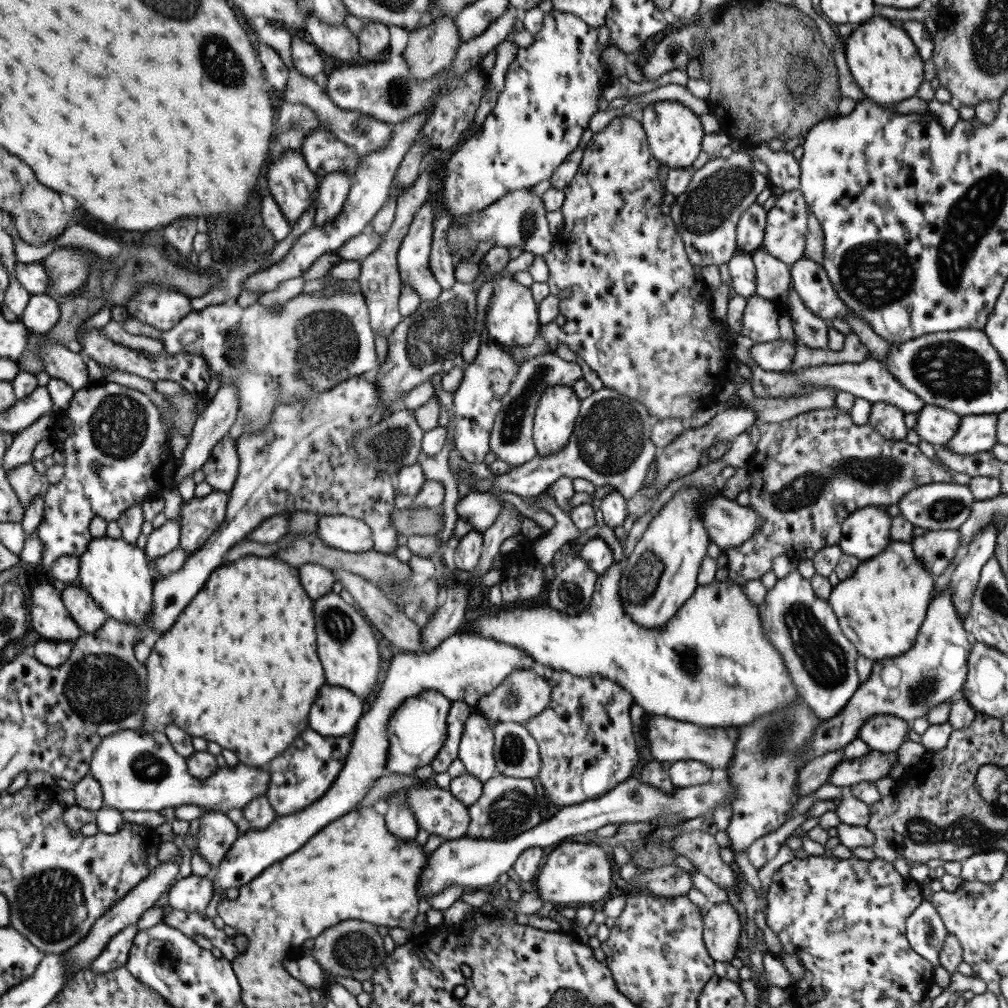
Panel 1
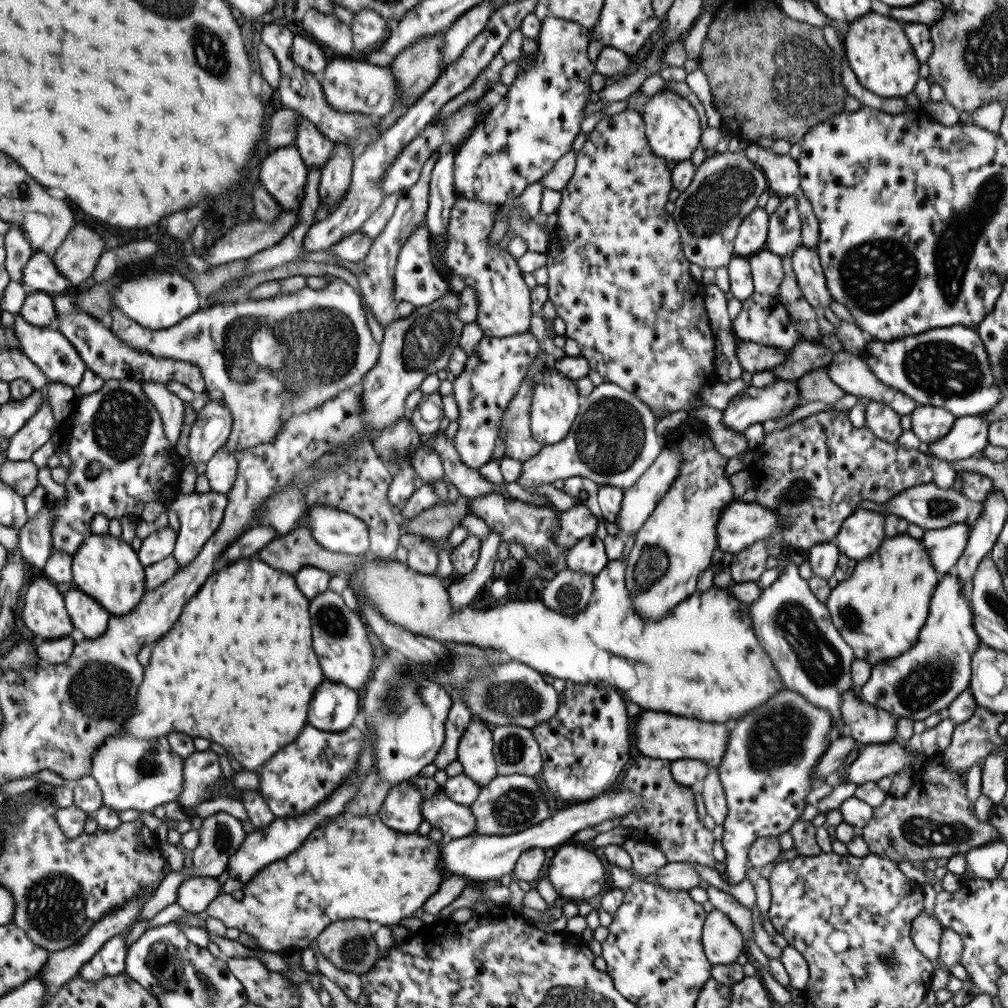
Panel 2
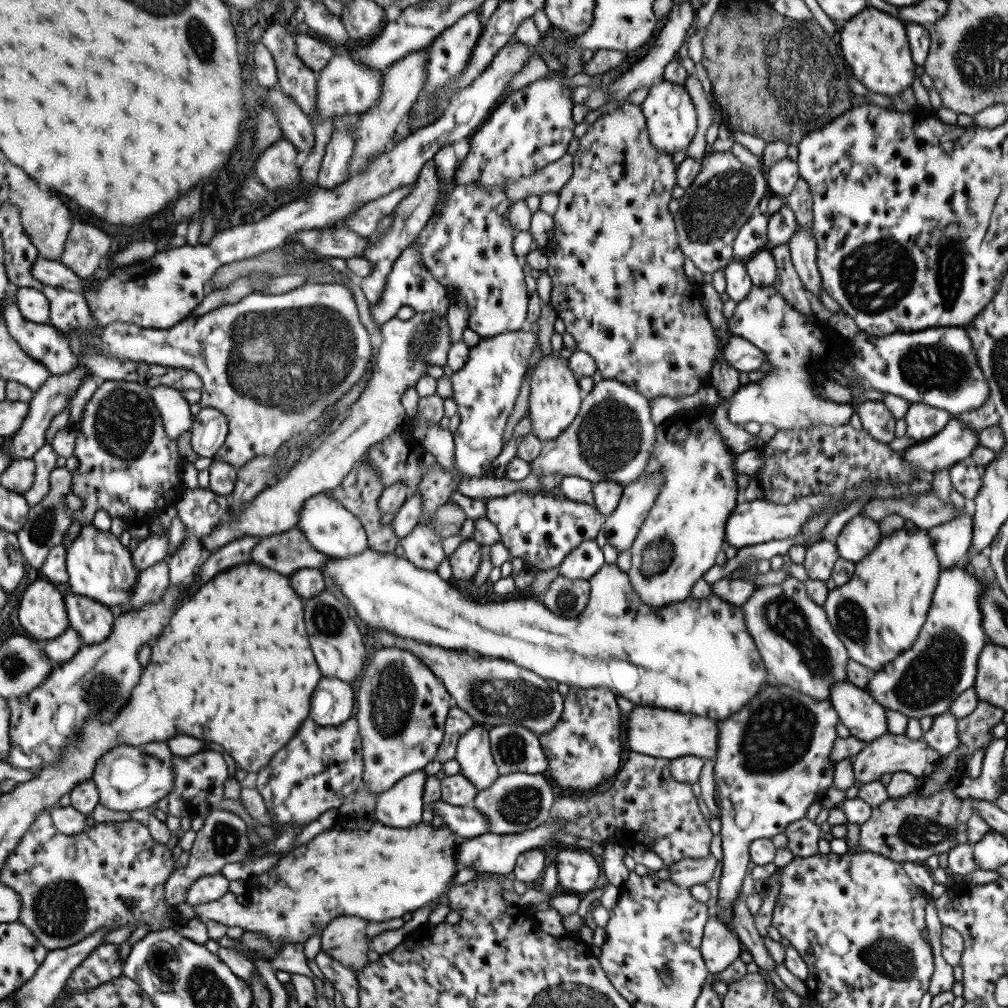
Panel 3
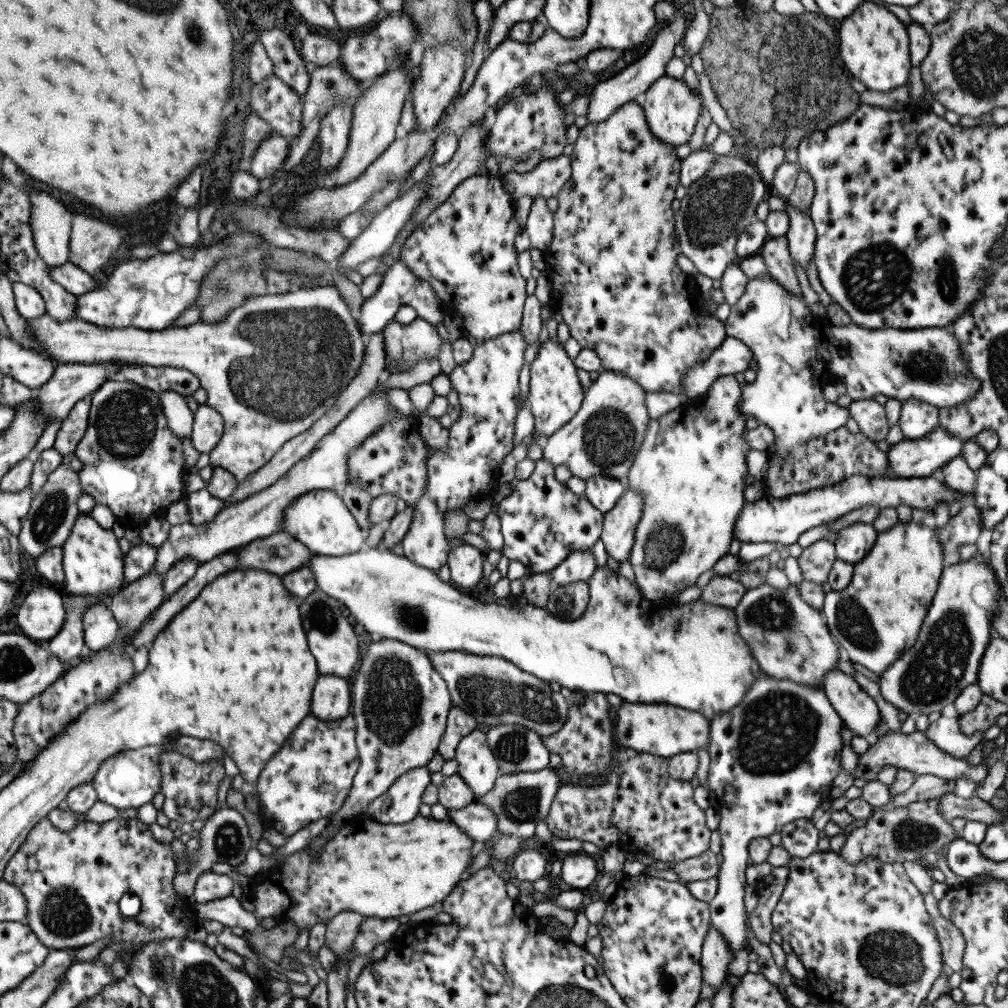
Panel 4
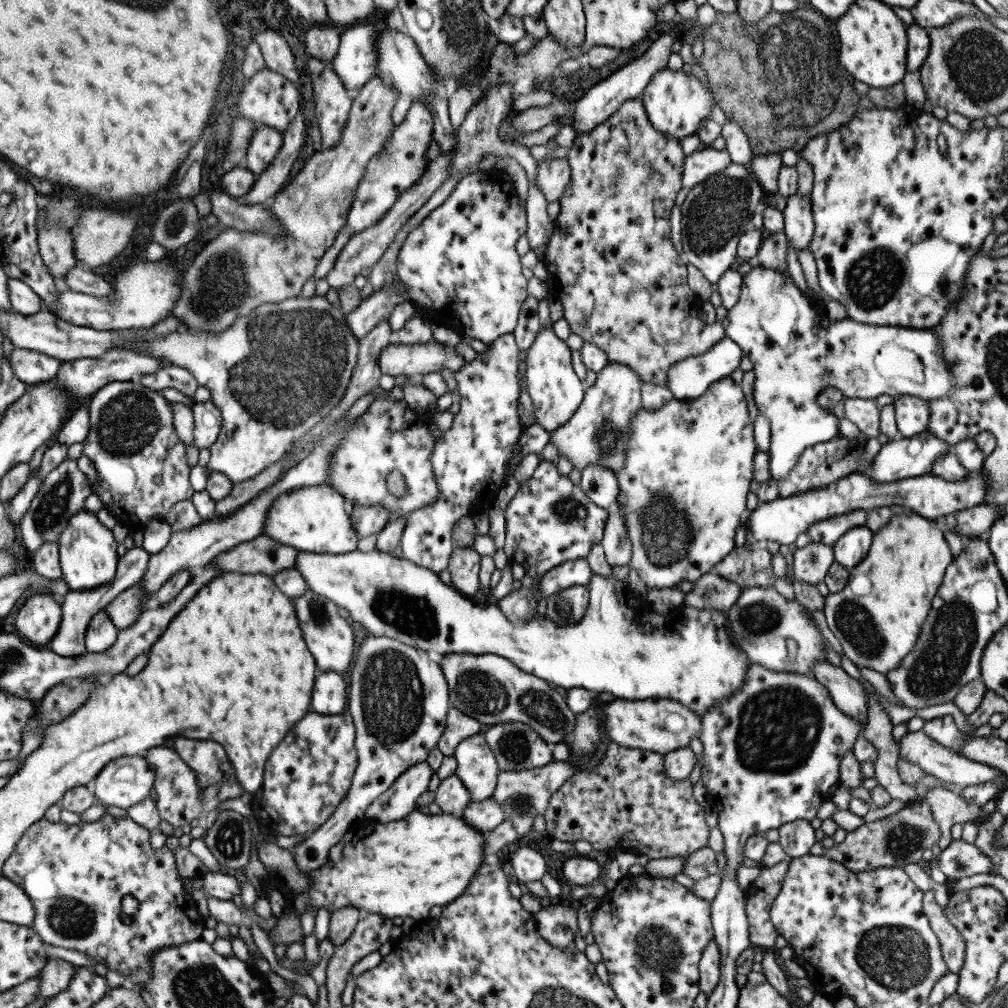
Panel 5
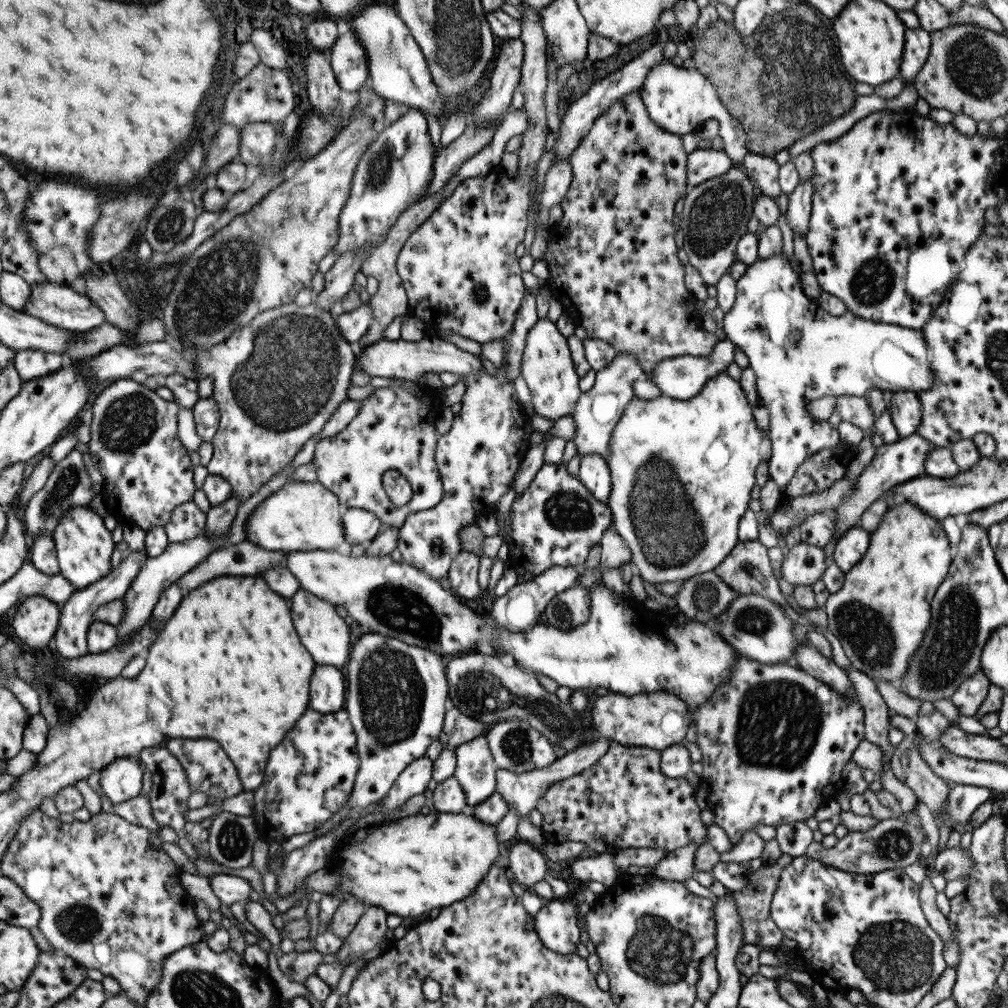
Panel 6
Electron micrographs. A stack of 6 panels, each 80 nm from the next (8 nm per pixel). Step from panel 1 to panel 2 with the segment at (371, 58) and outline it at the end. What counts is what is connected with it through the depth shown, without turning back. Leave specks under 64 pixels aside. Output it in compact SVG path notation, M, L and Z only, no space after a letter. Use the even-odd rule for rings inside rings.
M359 9L352 13L350 31L355 56L360 57L381 48L389 32L385 24L384 18L374 10Z

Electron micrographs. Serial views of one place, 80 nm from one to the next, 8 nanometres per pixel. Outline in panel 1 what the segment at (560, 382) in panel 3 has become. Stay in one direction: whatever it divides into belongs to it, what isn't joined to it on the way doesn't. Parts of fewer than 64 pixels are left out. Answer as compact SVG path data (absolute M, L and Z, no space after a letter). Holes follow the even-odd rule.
M553 385L542 390L532 420L537 455L544 457L565 446L578 415L579 401L570 386Z

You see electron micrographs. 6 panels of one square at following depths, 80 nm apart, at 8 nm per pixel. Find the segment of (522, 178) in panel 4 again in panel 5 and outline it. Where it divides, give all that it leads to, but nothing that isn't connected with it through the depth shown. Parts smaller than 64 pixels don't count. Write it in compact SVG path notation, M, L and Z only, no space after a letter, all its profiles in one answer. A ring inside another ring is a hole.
M565 158L538 163L536 177L531 181L547 202L558 201L569 185L570 166Z

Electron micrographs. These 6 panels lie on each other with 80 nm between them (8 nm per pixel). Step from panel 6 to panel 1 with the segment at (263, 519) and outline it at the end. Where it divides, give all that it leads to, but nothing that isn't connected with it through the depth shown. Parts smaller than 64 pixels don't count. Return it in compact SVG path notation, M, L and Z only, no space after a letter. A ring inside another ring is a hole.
M319 515L315 534L327 547L342 552L363 553L373 548L371 529L352 516Z

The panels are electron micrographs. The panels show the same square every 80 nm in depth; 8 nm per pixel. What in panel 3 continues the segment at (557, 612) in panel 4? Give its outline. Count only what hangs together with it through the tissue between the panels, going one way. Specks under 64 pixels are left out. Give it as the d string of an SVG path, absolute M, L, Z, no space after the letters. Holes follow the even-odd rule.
M558 575L543 593L542 604L555 616L571 619L586 608L588 596L588 580L569 580Z

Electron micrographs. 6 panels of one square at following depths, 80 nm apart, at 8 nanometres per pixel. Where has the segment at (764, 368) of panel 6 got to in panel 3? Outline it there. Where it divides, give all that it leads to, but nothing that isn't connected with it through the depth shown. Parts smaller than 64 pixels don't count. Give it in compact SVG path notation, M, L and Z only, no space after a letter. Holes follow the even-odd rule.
M752 284L746 297L736 302L732 316L726 320L727 331L733 336L744 338L762 350L771 370L763 373L759 381L753 384L740 385L728 400L726 415L734 425L741 427L746 422L757 422L757 424L771 424L779 431L808 428L818 422L829 426L845 424L854 412L852 405L824 399L813 389L815 375L831 368L838 358L842 358L856 374L858 387L850 390L852 396L859 396L865 390L879 390L887 392L889 396L898 396L909 403L923 403L944 409L953 416L978 409L978 406L988 397L984 373L978 367L970 340L961 327L927 328L919 332L895 332L881 336L859 331L854 334L854 337L844 338L830 325L818 322L814 316L813 320L813 323L806 323L804 316L790 307L790 304L771 285L755 287Z

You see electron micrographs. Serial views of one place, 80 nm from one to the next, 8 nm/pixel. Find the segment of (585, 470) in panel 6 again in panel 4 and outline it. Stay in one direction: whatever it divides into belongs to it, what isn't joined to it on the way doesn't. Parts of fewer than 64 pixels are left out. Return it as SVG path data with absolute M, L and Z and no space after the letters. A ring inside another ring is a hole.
M605 475L589 477L584 481L584 497L602 513L607 512L625 491L623 482Z

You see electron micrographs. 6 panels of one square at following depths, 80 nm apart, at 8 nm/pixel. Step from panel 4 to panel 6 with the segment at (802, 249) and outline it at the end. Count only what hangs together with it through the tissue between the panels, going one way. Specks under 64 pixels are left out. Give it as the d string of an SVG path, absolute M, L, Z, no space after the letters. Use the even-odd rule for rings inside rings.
M798 182L797 187L787 195L786 222L792 231L804 238L808 218L810 217L811 184Z

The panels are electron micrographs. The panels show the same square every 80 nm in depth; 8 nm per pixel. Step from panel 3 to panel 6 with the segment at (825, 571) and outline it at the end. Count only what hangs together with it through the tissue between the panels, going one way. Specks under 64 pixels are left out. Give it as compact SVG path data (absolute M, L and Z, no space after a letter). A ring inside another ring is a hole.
M797 542L781 560L781 577L794 588L811 586L823 576L828 561L823 548Z

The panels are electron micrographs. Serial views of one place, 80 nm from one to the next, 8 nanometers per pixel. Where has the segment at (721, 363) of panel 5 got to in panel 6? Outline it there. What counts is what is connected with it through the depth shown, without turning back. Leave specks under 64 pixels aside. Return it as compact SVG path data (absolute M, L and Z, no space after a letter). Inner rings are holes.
M721 338L712 348L711 354L705 357L692 357L689 355L666 358L656 362L654 367L642 378L652 382L663 395L677 400L687 400L695 396L696 392L711 378L718 375L718 372L726 372L727 364L733 362L734 344L726 338Z

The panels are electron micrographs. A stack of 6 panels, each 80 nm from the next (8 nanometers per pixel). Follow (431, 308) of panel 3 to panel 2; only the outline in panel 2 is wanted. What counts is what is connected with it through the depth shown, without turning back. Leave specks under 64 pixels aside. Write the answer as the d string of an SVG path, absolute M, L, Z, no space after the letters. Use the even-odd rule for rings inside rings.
M424 222L420 224L405 241L405 244L399 249L397 260L393 271L393 290L392 299L394 302L408 302L414 308L427 306L450 290L448 281L443 280L443 276L435 270L430 260L430 233Z

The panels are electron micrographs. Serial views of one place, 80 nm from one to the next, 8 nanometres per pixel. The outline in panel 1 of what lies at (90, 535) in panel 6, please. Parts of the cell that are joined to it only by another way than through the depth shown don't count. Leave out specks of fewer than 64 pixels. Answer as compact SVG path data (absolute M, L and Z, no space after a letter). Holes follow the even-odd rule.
M91 538L87 550L78 557L76 584L97 604L107 616L121 623L141 626L148 621L153 606L153 571L148 568L143 551L123 540Z

